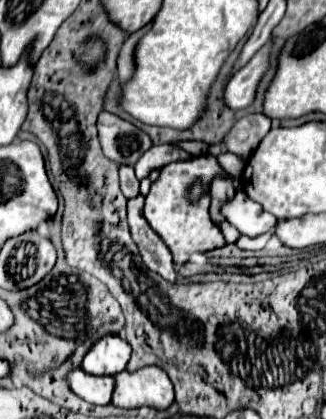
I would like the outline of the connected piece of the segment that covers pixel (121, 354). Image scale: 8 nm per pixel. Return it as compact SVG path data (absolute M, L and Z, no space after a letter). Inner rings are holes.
M105 335L85 355L81 369L89 375L117 375L127 367L131 349L117 335Z

